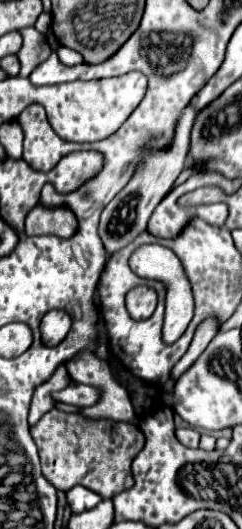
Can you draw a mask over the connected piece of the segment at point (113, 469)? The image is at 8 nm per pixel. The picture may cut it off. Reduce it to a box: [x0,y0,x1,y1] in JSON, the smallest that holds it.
[32,410,144,498]

